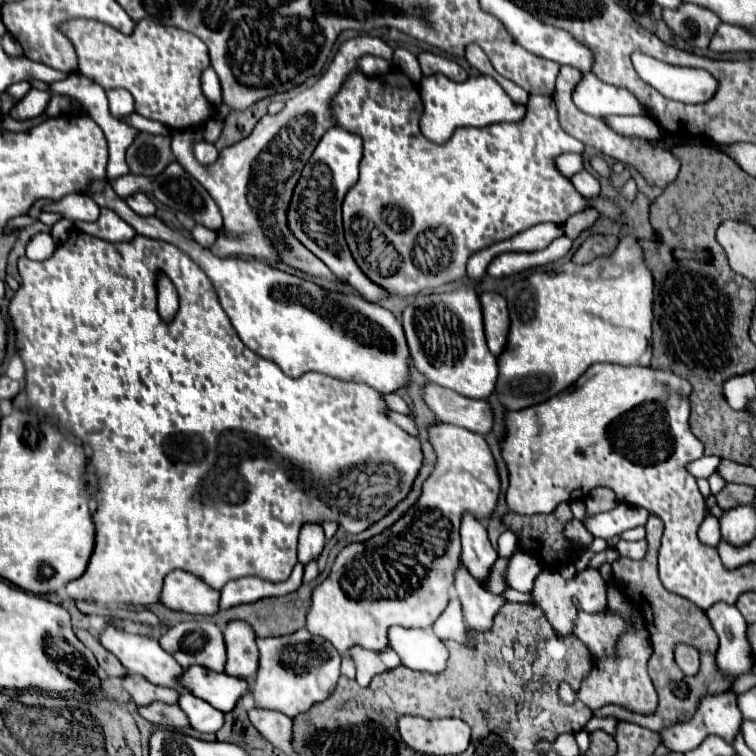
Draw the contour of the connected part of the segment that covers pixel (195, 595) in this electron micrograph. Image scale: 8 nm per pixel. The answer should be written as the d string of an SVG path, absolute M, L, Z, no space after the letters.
M172 571L164 579L160 603L172 611L190 615L214 615L218 613L218 591L206 587L206 583L186 575L184 571Z

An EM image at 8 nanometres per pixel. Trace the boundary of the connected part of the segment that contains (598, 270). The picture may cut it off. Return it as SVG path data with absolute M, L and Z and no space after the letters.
M626 235L618 241L614 253L606 259L598 257L588 265L564 263L554 271L532 273L514 281L506 289L506 301L510 311L510 335L506 351L500 355L500 379L496 395L510 411L526 409L548 401L560 391L568 389L578 377L594 363L618 363L618 365L648 365L652 357L652 303L654 281L650 269L644 265L644 253L638 239Z

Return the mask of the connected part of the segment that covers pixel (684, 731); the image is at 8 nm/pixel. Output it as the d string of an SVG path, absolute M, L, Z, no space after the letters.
M726 691L726 693L718 693L718 695L700 697L700 703L698 703L698 709L696 709L694 717L690 717L688 721L664 727L658 735L662 739L660 743L666 749L670 749L674 753L686 753L686 751L696 749L708 735L718 735L726 743L732 743L734 737L740 731L740 723L742 723L742 713L740 713L738 703L736 703L736 693L734 691Z

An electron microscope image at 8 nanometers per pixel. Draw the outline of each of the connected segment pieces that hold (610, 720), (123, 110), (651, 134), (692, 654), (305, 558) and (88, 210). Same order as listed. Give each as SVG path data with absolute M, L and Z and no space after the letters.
M592 717L588 723L586 723L586 731L594 733L594 731L604 731L608 733L610 737L616 735L616 725L618 725L618 719L616 717Z
M110 89L110 91L108 91L108 103L110 103L110 113L112 113L116 119L134 113L132 95L130 95L126 89Z
M604 117L614 131L622 135L646 135L648 139L660 137L662 127L650 117Z
M678 645L674 655L676 655L676 663L680 669L692 669L692 671L700 669L700 653L694 647Z
M306 525L300 531L298 541L298 561L302 565L308 565L310 561L318 561L322 549L324 549L324 531L320 525Z
M72 193L58 203L45 205L42 212L62 213L70 221L96 221L100 215L100 207L86 195L82 193Z

